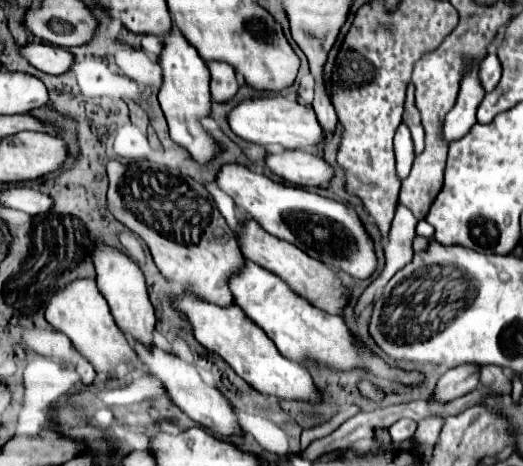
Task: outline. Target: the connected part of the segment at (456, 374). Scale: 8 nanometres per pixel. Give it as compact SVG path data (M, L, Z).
M458 366L448 370L436 384L432 402L452 402L478 386L478 368L476 366Z

